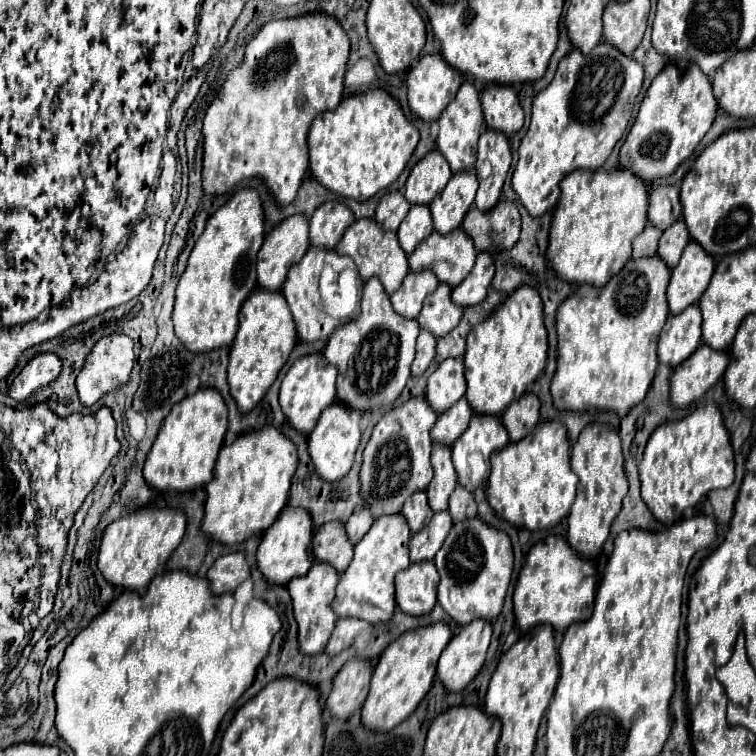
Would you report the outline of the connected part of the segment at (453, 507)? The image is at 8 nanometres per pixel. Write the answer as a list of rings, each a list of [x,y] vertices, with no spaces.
[[[457,485],[449,499],[449,513],[453,521],[461,521],[461,517],[475,517],[477,505],[473,499],[473,493],[467,491],[463,485]]]

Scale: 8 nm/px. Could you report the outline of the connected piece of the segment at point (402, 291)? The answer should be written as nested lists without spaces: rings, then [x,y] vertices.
[[[427,269],[409,271],[403,279],[403,285],[395,293],[391,293],[391,305],[399,315],[417,319],[425,297],[429,293],[433,293],[437,289],[437,285],[439,285],[439,281],[431,271],[427,271]]]

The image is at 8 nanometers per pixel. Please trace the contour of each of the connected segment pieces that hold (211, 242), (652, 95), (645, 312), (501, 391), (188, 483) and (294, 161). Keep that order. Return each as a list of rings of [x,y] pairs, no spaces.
[[[239,189],[223,207],[219,207],[195,241],[187,269],[177,283],[177,301],[173,311],[175,333],[193,353],[205,353],[217,347],[229,347],[237,333],[237,315],[247,295],[257,287],[255,263],[263,245],[265,221],[257,189]]]
[[[673,63],[665,65],[663,73],[659,73],[647,89],[637,119],[621,147],[621,167],[637,173],[643,181],[671,175],[705,137],[715,113],[717,101],[711,83],[695,63],[689,63],[683,69]]]
[[[659,255],[631,259],[627,265],[611,277],[605,287],[579,285],[577,291],[563,301],[557,309],[557,339],[559,339],[559,359],[557,371],[551,383],[553,405],[563,411],[587,411],[605,409],[625,415],[633,405],[641,403],[659,365],[657,341],[659,333],[667,321],[669,307],[665,289],[669,285],[671,269]]]
[[[517,287],[485,321],[467,335],[465,379],[467,401],[475,413],[503,415],[503,409],[521,397],[545,369],[547,331],[543,325],[543,303],[533,287]]]
[[[203,387],[199,393],[185,397],[165,417],[159,437],[147,455],[143,477],[153,489],[191,491],[215,477],[215,463],[227,431],[227,405],[221,393],[213,387]]]
[[[307,13],[307,15],[301,15],[301,17],[289,17],[289,19],[273,19],[273,21],[267,21],[259,33],[253,37],[253,41],[247,45],[245,49],[245,59],[243,59],[243,65],[235,71],[231,71],[227,75],[227,81],[225,85],[219,89],[215,101],[209,105],[207,113],[205,113],[205,119],[203,119],[203,139],[205,139],[205,157],[203,157],[203,189],[207,195],[221,195],[221,193],[227,193],[229,189],[233,189],[239,181],[243,179],[249,179],[249,177],[263,177],[267,187],[271,189],[271,193],[275,195],[277,203],[279,205],[289,205],[295,195],[297,195],[297,189],[307,173],[307,167],[309,167],[309,145],[307,145],[307,135],[309,135],[309,125],[313,121],[313,117],[317,113],[323,113],[323,111],[329,111],[329,109],[335,109],[343,97],[343,77],[345,77],[345,69],[347,69],[347,59],[349,59],[349,37],[347,33],[343,31],[343,27],[339,25],[339,21],[331,15],[325,15],[325,13]]]

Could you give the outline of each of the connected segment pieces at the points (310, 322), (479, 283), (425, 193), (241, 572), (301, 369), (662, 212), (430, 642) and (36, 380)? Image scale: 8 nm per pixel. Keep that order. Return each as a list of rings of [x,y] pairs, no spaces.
[[[309,247],[305,257],[289,269],[287,273],[287,281],[283,283],[283,297],[287,299],[289,303],[289,309],[291,309],[291,315],[293,315],[293,321],[297,325],[297,333],[299,333],[299,339],[301,341],[307,341],[307,343],[313,343],[313,341],[319,341],[319,339],[327,339],[337,327],[343,325],[343,319],[335,317],[335,315],[329,315],[325,313],[321,307],[319,307],[319,273],[325,265],[331,265],[335,271],[343,271],[343,269],[355,269],[355,263],[349,259],[349,257],[341,257],[337,255],[335,251],[329,251],[329,249],[321,249],[321,247]]]
[[[485,251],[479,253],[479,257],[475,261],[475,269],[471,269],[471,273],[457,287],[453,287],[451,299],[461,307],[479,305],[489,291],[493,273],[495,273],[493,257]]]
[[[433,149],[429,151],[409,173],[405,185],[405,197],[411,205],[429,205],[451,179],[451,169],[445,157]]]
[[[235,551],[221,555],[207,573],[211,581],[211,591],[215,595],[233,593],[245,579],[251,577],[249,563],[245,559],[245,551]]]
[[[311,353],[305,357],[299,357],[287,375],[281,381],[281,393],[279,393],[279,403],[281,409],[291,423],[293,429],[301,433],[311,433],[321,411],[335,401],[335,377],[337,369],[327,363],[327,359],[321,353]]]
[[[659,185],[649,195],[649,223],[667,229],[681,217],[679,191],[673,185]]]
[[[437,621],[427,627],[405,631],[383,651],[371,679],[369,695],[361,709],[363,725],[367,725],[367,729],[375,729],[381,733],[391,731],[395,725],[405,721],[417,709],[417,705],[433,685],[437,659],[441,651],[447,647],[449,639],[451,639],[449,625]]]
[[[41,353],[37,357],[33,357],[25,365],[25,369],[15,377],[15,381],[9,387],[9,395],[17,403],[23,403],[35,391],[55,383],[57,377],[61,375],[61,371],[63,371],[61,359],[55,353]]]

